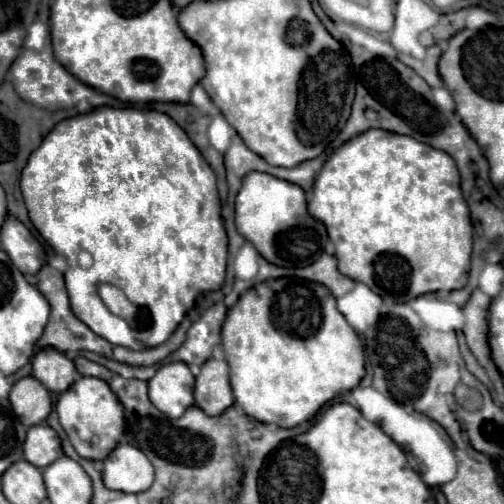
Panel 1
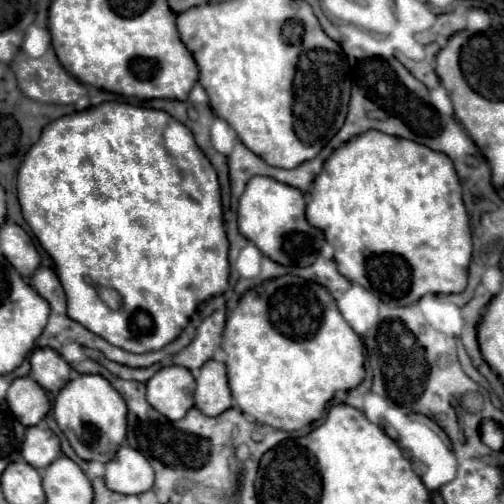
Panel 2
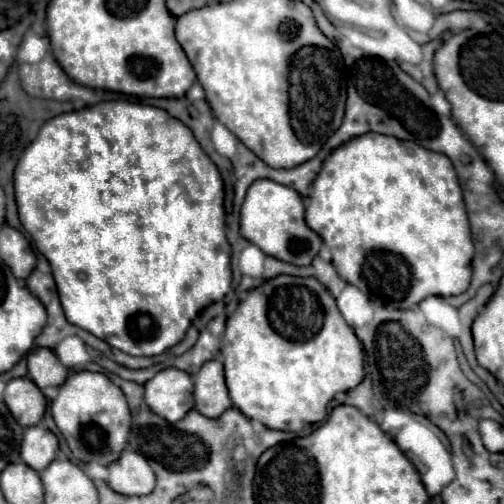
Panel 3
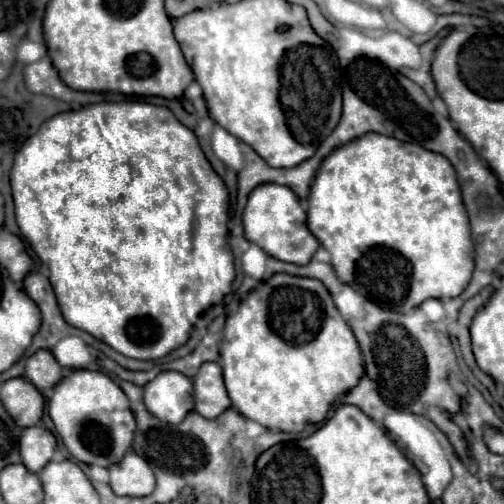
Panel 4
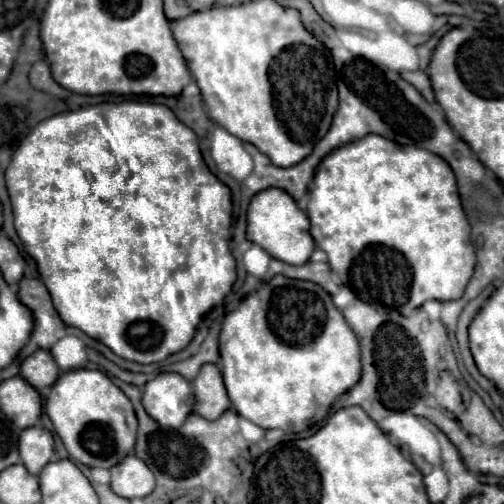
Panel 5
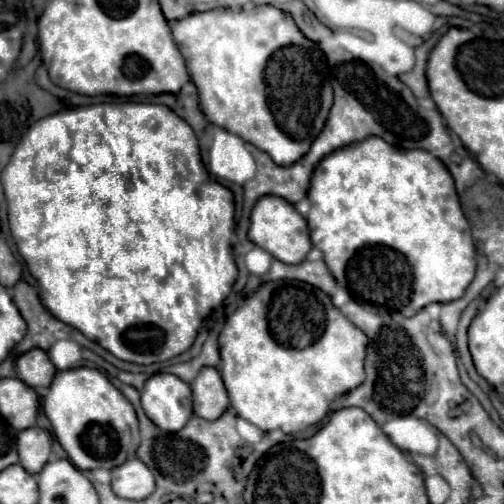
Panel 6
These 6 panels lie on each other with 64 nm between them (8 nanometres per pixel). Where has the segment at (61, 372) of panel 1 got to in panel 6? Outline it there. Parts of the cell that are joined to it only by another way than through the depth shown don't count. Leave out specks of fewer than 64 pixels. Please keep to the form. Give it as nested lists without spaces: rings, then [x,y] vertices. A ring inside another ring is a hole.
[[[34,348],[16,360],[16,374],[28,386],[40,388],[40,386],[50,386],[56,374],[56,366],[52,364],[52,360],[44,350]]]

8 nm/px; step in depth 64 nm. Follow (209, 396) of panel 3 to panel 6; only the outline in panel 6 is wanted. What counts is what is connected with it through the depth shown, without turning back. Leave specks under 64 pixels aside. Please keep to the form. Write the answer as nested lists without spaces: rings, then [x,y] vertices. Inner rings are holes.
[[[206,366],[192,380],[192,396],[194,396],[194,414],[204,420],[216,420],[230,406],[226,388],[222,384],[222,376],[216,368]]]

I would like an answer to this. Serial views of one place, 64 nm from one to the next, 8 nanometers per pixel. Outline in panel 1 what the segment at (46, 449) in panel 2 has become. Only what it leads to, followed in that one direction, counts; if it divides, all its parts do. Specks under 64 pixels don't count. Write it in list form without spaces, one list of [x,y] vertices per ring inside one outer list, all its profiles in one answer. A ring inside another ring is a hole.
[[[36,424],[28,430],[26,442],[24,442],[24,458],[30,464],[38,468],[46,468],[60,454],[62,454],[60,438],[56,430],[52,430],[48,424]]]

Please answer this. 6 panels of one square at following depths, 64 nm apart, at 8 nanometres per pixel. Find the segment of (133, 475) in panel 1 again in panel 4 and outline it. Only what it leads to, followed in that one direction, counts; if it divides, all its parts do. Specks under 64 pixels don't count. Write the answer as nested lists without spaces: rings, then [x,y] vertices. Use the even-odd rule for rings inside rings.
[[[132,450],[108,470],[110,488],[118,496],[148,496],[154,490],[154,472],[148,468],[148,462]]]

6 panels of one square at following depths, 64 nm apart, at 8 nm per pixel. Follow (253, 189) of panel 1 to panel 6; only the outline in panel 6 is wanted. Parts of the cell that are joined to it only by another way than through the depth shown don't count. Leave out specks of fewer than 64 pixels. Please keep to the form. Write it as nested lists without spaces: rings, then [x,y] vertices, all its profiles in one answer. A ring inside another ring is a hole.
[[[262,196],[254,204],[254,208],[250,212],[248,238],[256,246],[264,248],[276,260],[280,260],[284,264],[300,264],[306,258],[306,254],[310,252],[310,248],[312,248],[306,220],[294,210],[294,206],[288,200],[284,200],[280,196]]]

